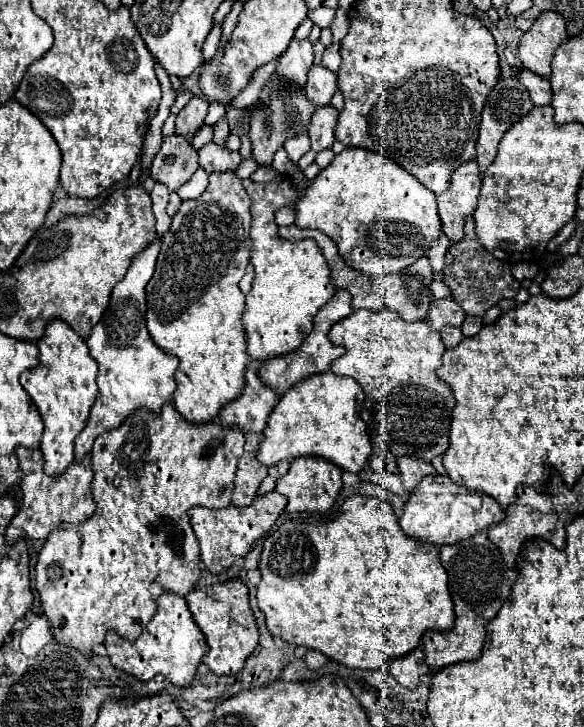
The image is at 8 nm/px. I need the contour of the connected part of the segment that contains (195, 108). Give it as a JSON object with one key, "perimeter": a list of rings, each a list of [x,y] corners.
{"perimeter":[[[192,96],[192,100],[176,116],[176,134],[184,136],[186,140],[192,140],[196,132],[204,126],[206,114],[208,114],[208,102],[204,102],[200,96]]]}

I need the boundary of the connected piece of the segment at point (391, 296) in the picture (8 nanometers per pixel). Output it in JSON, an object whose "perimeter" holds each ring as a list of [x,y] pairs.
{"perimeter":[[[420,258],[414,266],[400,274],[388,274],[382,278],[384,288],[384,308],[400,314],[404,322],[424,320],[430,310],[430,290],[432,268],[428,258]]]}

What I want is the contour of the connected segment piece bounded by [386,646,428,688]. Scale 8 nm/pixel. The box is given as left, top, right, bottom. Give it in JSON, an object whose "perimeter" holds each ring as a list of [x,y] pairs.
{"perimeter":[[[418,646],[416,650],[412,650],[410,654],[398,658],[398,660],[392,660],[386,668],[402,686],[406,688],[416,688],[422,678],[428,674],[428,666],[424,662],[424,652],[422,652],[422,646]]]}

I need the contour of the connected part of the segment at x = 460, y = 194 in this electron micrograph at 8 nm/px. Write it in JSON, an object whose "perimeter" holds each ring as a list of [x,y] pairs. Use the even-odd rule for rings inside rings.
{"perimeter":[[[476,160],[466,162],[452,176],[450,188],[438,196],[438,214],[442,220],[442,232],[458,242],[464,238],[464,220],[474,214],[480,192],[480,170]]]}

